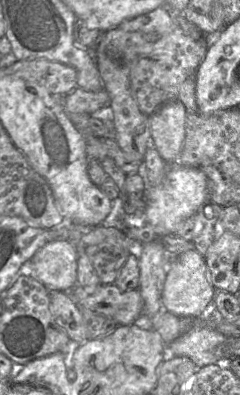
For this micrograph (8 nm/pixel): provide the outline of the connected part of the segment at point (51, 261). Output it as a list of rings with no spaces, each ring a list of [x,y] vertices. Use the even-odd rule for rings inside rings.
[[[58,239],[45,244],[31,261],[31,276],[49,291],[71,291],[77,284],[77,257],[74,244]]]

